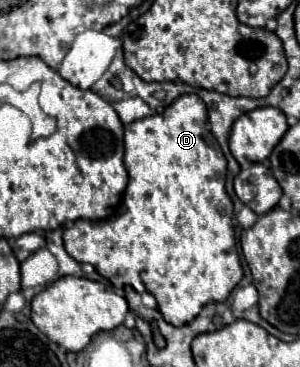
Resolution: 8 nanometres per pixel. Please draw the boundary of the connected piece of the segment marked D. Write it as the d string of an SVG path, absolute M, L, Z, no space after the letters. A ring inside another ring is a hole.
M183 94L167 106L165 112L127 124L123 162L129 172L125 210L105 220L73 222L63 230L65 250L77 262L93 264L114 287L130 285L138 293L143 293L147 286L147 290L157 298L163 318L173 326L183 326L191 322L205 304L225 302L243 278L231 214L219 212L219 206L223 206L225 212L231 212L233 202L225 192L227 160L213 134L207 130L205 102L197 94Z

